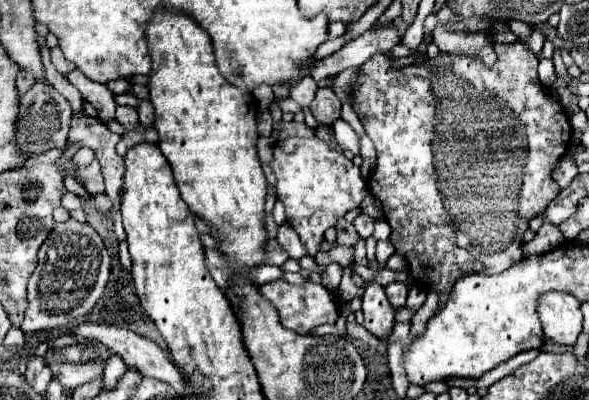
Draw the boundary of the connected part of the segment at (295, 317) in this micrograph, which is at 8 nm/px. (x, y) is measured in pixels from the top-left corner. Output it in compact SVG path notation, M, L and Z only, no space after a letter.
M285 280L267 282L267 284L261 286L261 294L277 310L281 324L285 328L297 332L297 334L307 334L311 328L315 328L319 324L335 324L335 320L339 316L339 310L337 310L333 294L323 284L315 284L311 280L305 280L299 286L287 284Z

